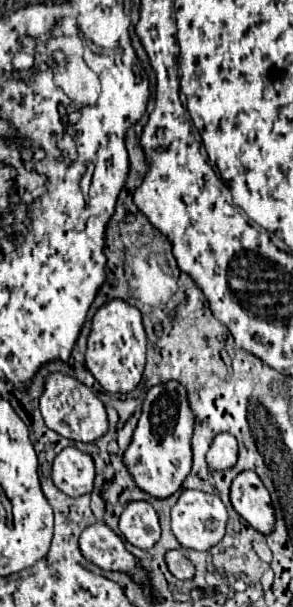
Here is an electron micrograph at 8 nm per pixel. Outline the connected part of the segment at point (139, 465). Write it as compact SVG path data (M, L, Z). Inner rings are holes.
M166 382L148 390L132 442L122 456L128 474L134 478L134 484L140 490L160 500L180 490L180 484L192 468L192 430L194 414L186 402L186 388L182 384Z

